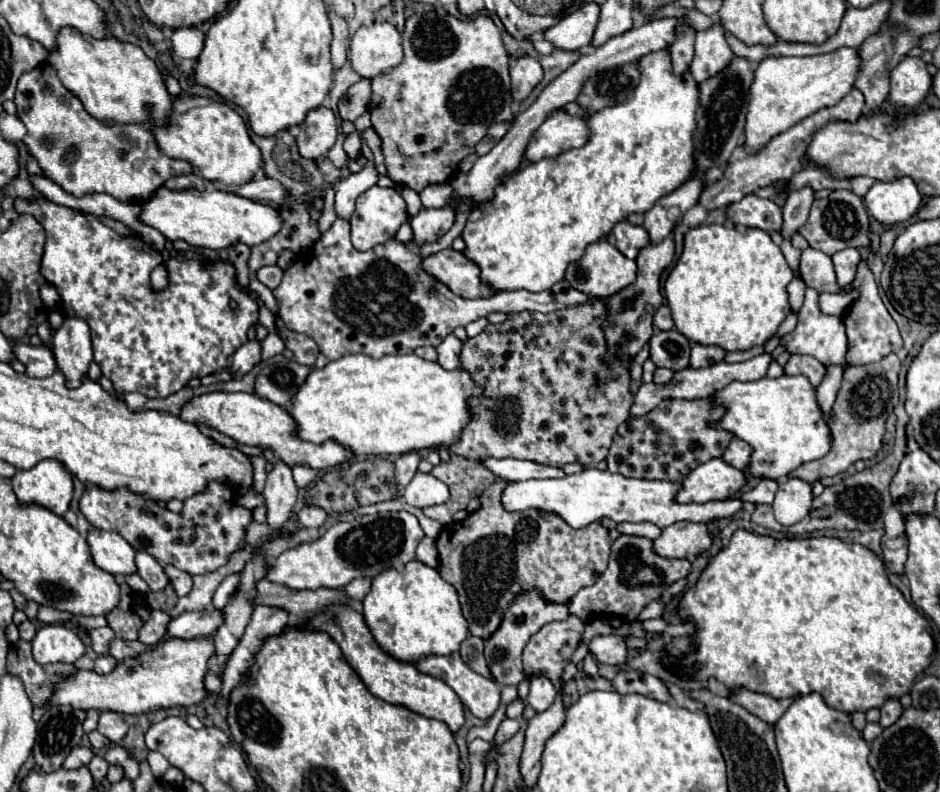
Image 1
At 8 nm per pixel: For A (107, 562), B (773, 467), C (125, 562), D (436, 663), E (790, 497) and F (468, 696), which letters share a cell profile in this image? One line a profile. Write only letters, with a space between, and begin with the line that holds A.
A C
B
D F
E

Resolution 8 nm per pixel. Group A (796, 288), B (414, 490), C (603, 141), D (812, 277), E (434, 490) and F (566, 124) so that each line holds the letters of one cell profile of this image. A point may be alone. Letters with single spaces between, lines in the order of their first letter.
A
B E
C
D
F

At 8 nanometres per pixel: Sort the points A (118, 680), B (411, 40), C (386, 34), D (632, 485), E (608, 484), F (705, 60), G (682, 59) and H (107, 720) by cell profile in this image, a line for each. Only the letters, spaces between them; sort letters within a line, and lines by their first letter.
A
B
C
D E
F
G
H

